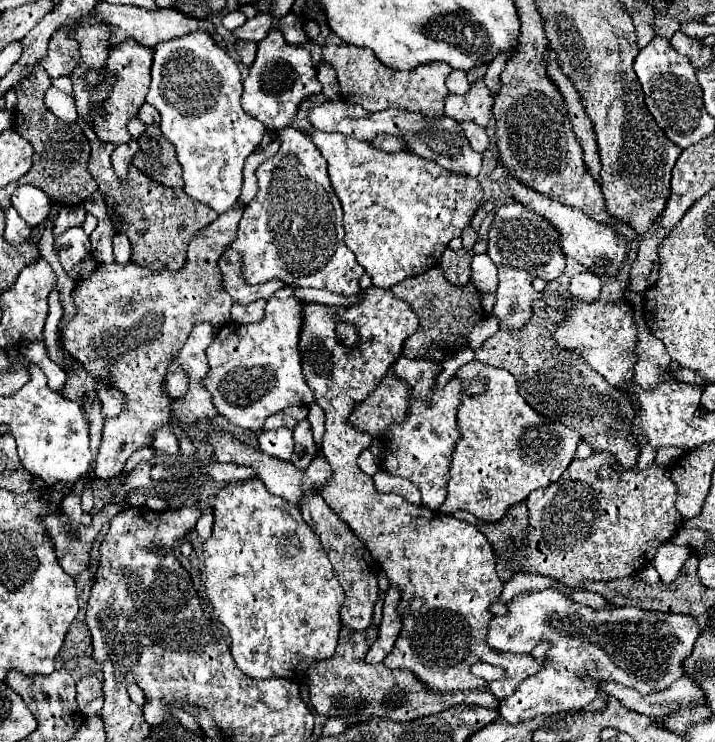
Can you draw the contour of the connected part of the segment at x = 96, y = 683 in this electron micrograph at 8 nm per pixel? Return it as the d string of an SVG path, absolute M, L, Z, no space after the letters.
M85 676L77 682L77 704L83 714L99 714L103 708L103 684L97 676Z

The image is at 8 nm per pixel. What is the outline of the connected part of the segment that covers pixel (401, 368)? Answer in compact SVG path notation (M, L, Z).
M401 356L395 366L393 372L399 380L407 382L411 386L411 398L409 398L409 414L407 420L401 424L391 424L387 428L387 432L379 438L381 448L383 448L383 468L385 472L389 472L391 476L403 476L409 478L419 490L421 490L422 504L431 510L437 510L441 506L441 502L447 496L447 480L449 480L449 468L451 468L451 460L453 460L453 450L457 446L457 442L461 440L461 432L457 428L457 408L461 406L461 396L479 396L483 394L483 390L487 388L487 382L483 378L471 378L471 380L463 380L457 376L451 376L449 382L441 388L435 390L435 378L443 372L443 366L437 362L425 362L425 360L411 360Z

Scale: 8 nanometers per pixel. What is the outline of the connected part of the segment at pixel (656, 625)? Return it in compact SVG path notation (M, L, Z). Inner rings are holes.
M545 588L537 592L523 592L515 596L507 604L507 614L493 616L489 622L489 632L485 642L495 652L509 652L509 654L529 654L541 640L549 640L547 662L541 672L529 676L521 682L521 686L505 700L501 700L499 712L509 724L531 720L539 714L553 714L553 712L579 712L595 698L595 690L599 682L617 682L639 690L639 694L651 694L669 688L675 680L683 678L683 660L693 652L693 644L699 638L699 620L695 616L677 616L677 614L659 614L647 612L633 606L607 606L601 610L593 610L591 606L577 604L571 600L569 594L563 594L555 588Z

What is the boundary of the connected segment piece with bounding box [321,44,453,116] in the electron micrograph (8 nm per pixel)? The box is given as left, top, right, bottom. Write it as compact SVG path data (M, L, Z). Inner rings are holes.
M325 46L321 62L327 62L335 68L337 80L341 84L343 98L357 100L365 110L385 110L385 108L401 108L407 112L421 114L443 114L443 104L449 94L445 86L445 78L451 74L451 66L443 62L433 62L427 66L417 66L415 70L391 70L383 66L375 54L367 48L359 46Z

